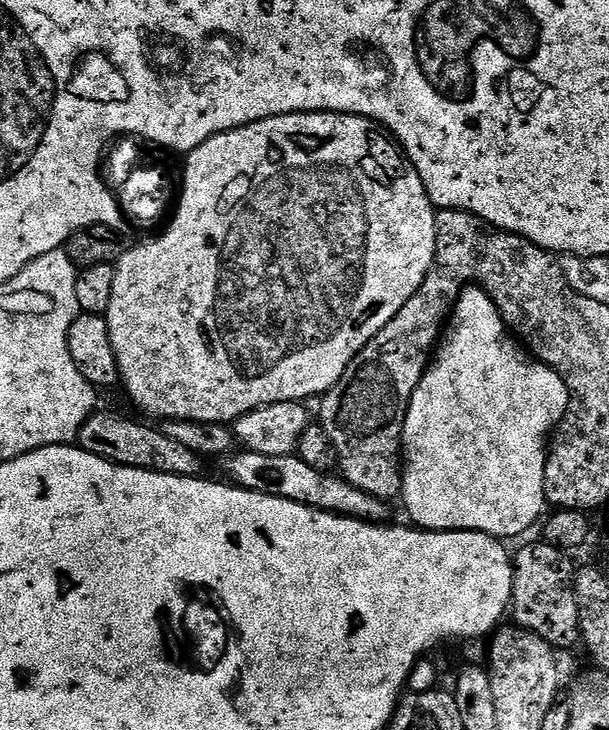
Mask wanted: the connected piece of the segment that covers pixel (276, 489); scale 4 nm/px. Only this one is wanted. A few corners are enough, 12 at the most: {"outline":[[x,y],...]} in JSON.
{"outline":[[300,455],[223,457],[239,487],[384,524],[389,505]]}

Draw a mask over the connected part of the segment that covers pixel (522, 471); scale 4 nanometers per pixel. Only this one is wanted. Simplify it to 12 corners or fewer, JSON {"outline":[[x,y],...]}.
{"outline":[[479,286],[456,297],[402,437],[411,523],[545,515],[564,379]]}

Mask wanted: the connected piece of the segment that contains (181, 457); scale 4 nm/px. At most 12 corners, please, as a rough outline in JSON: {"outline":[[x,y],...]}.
{"outline":[[97,411],[79,447],[111,464],[203,477],[205,457],[159,427]]}

